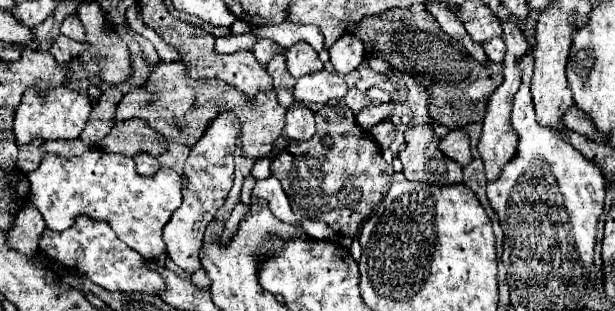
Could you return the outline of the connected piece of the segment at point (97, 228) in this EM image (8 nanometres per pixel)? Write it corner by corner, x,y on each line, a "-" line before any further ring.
76,218
76,224
64,232
52,232
46,230
40,238
38,246
46,256
54,258
62,266
72,268
76,274
88,276
98,286
112,290
112,292
148,292
148,294
160,294
160,288
164,288
164,282
156,272
148,272
144,260
138,252
132,252
124,248
124,242
118,240
118,236
112,232
112,228
106,222
92,222
88,218

